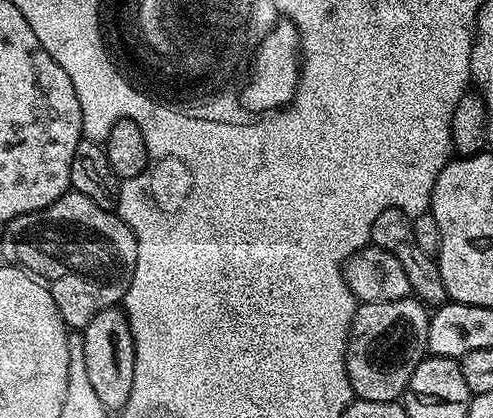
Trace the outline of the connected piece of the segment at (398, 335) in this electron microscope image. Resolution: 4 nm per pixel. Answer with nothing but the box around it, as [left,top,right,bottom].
[347,299,429,402]

